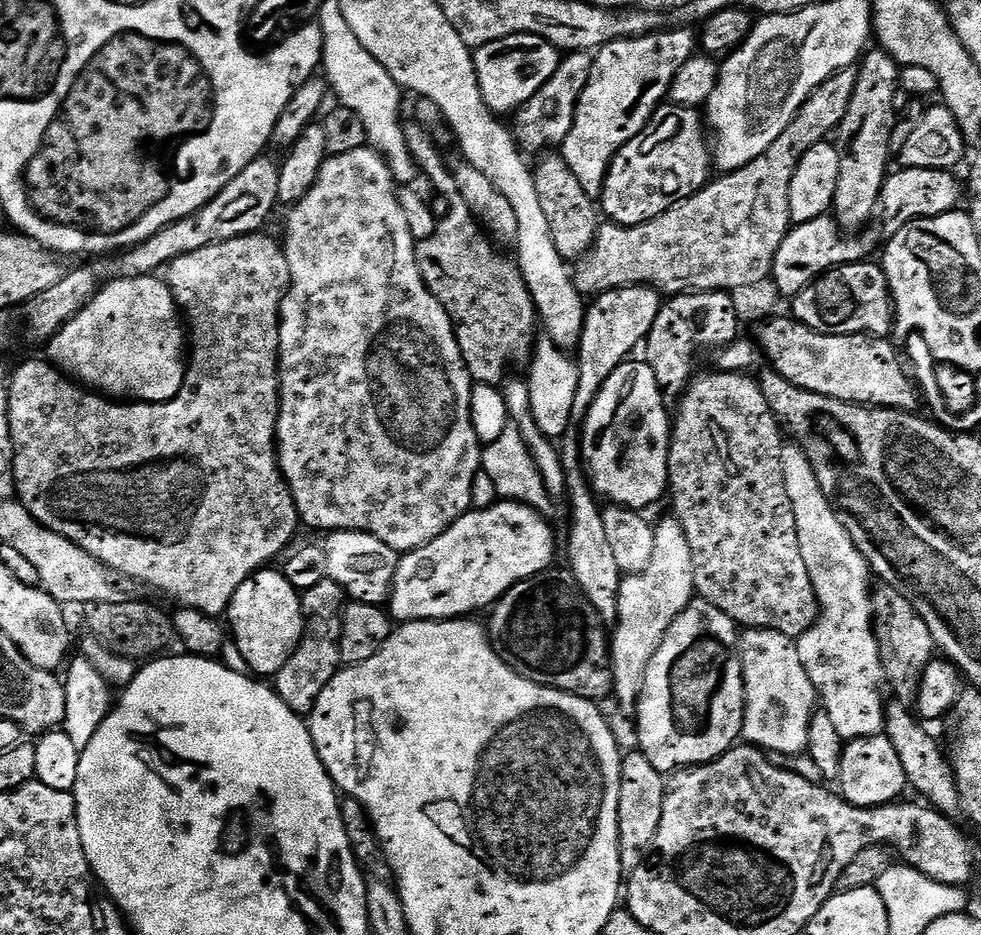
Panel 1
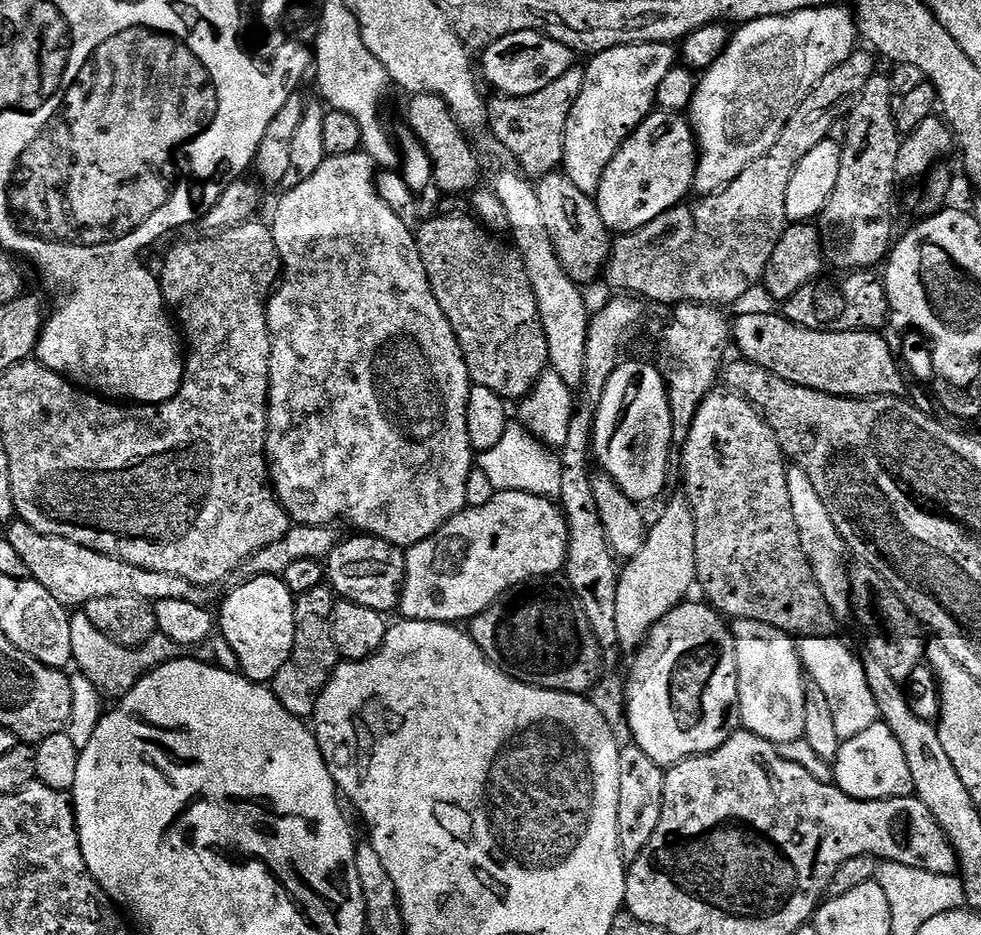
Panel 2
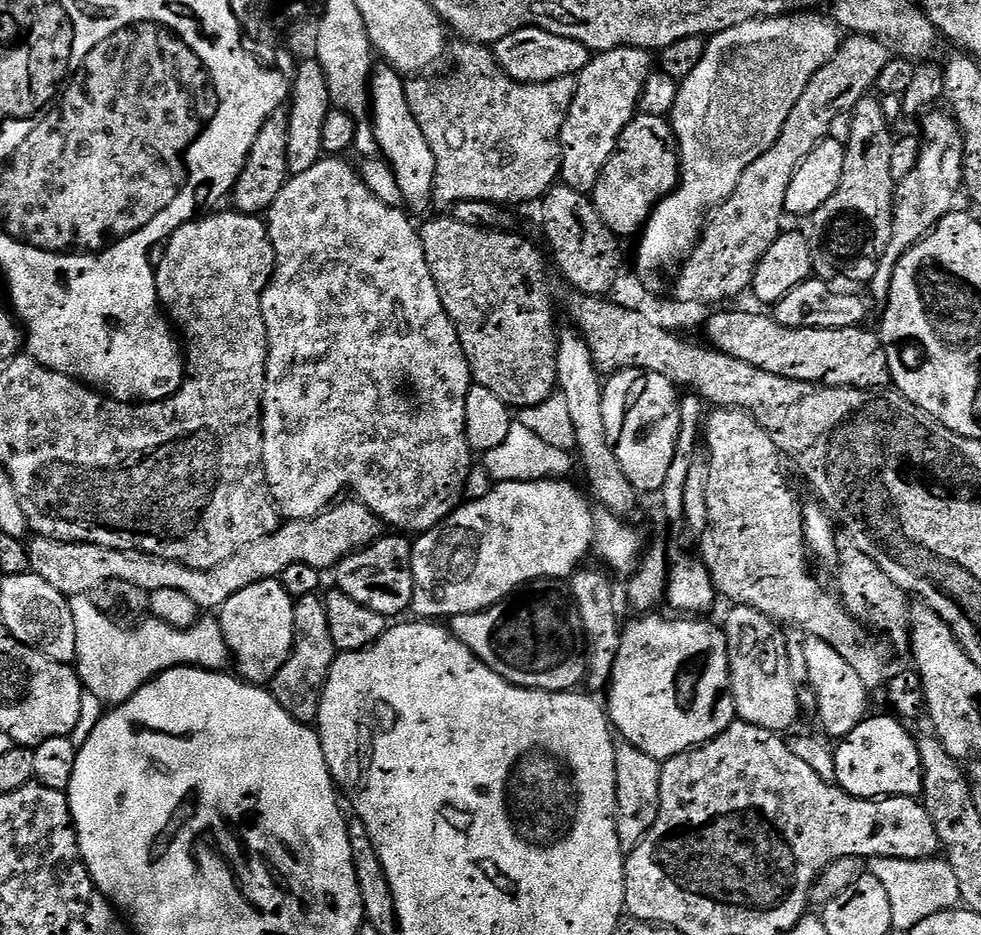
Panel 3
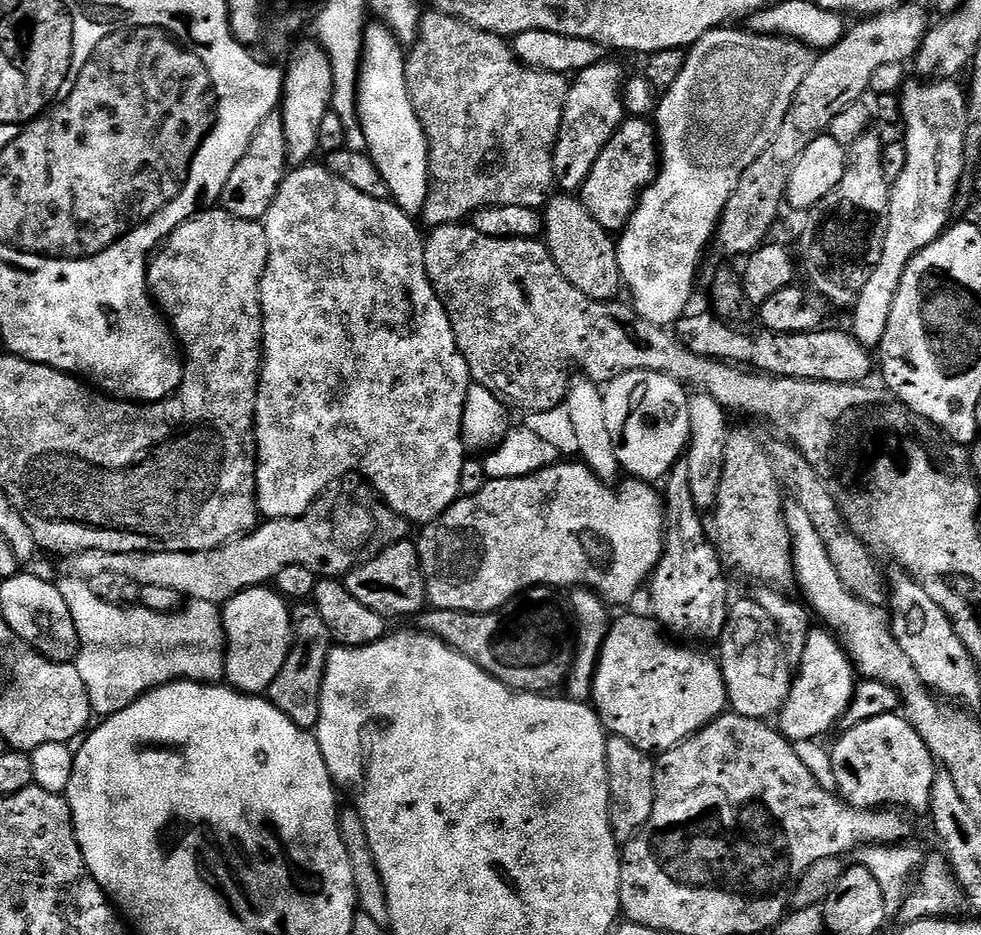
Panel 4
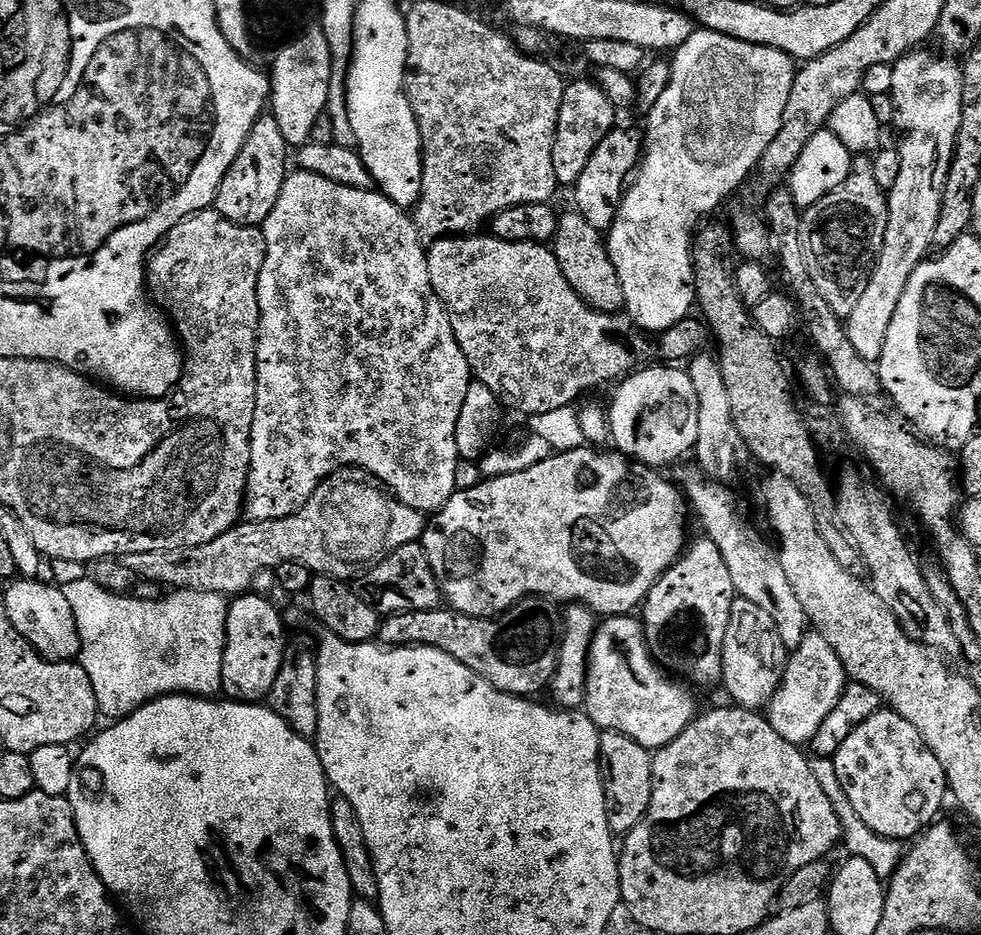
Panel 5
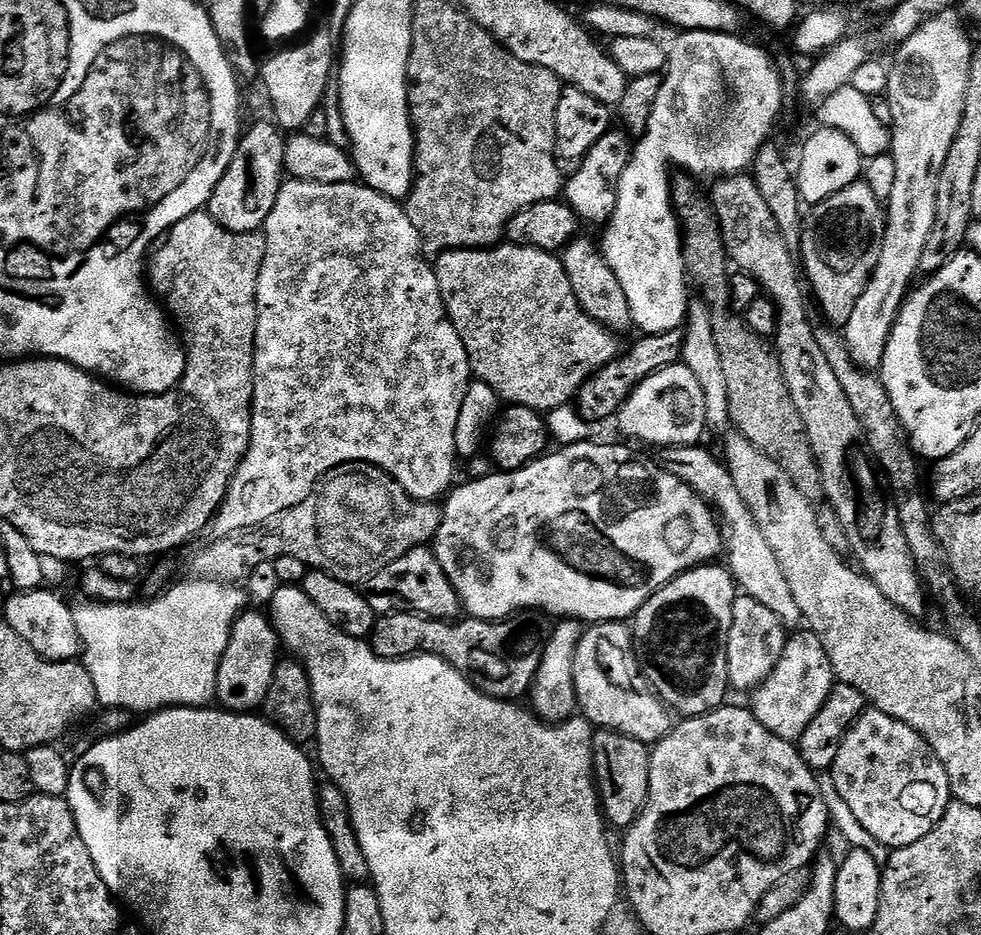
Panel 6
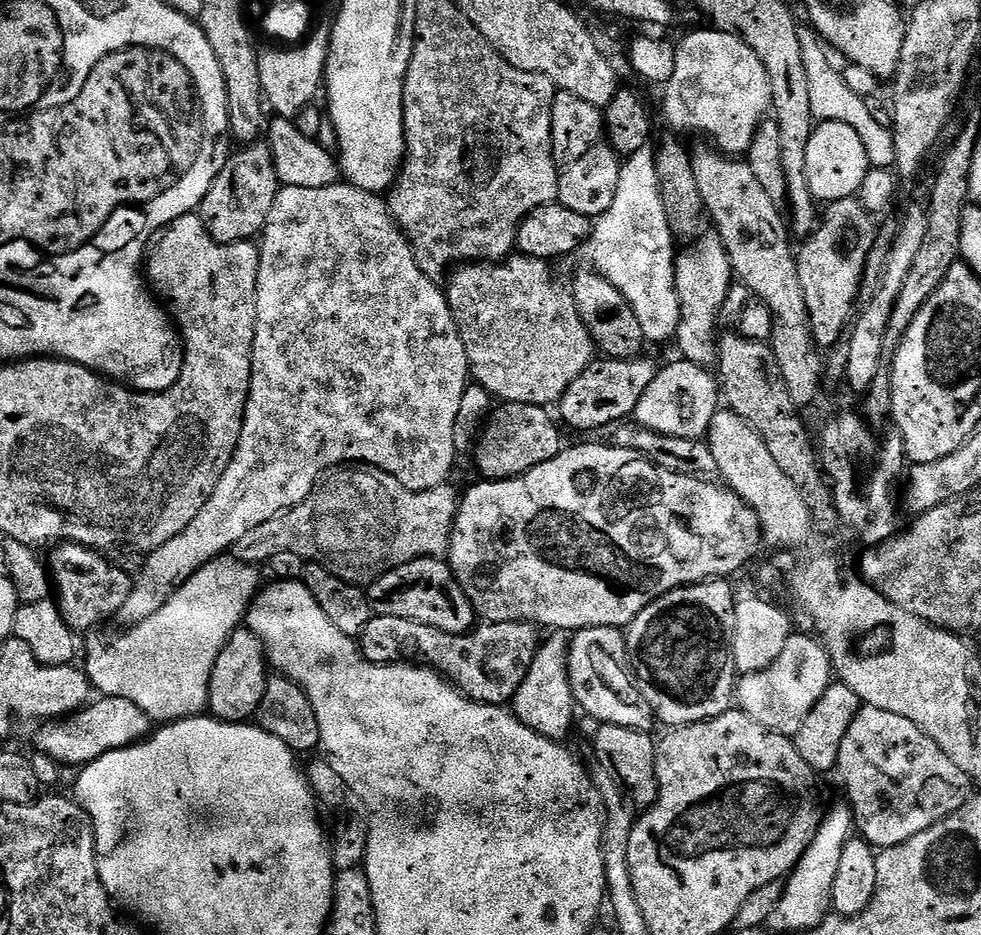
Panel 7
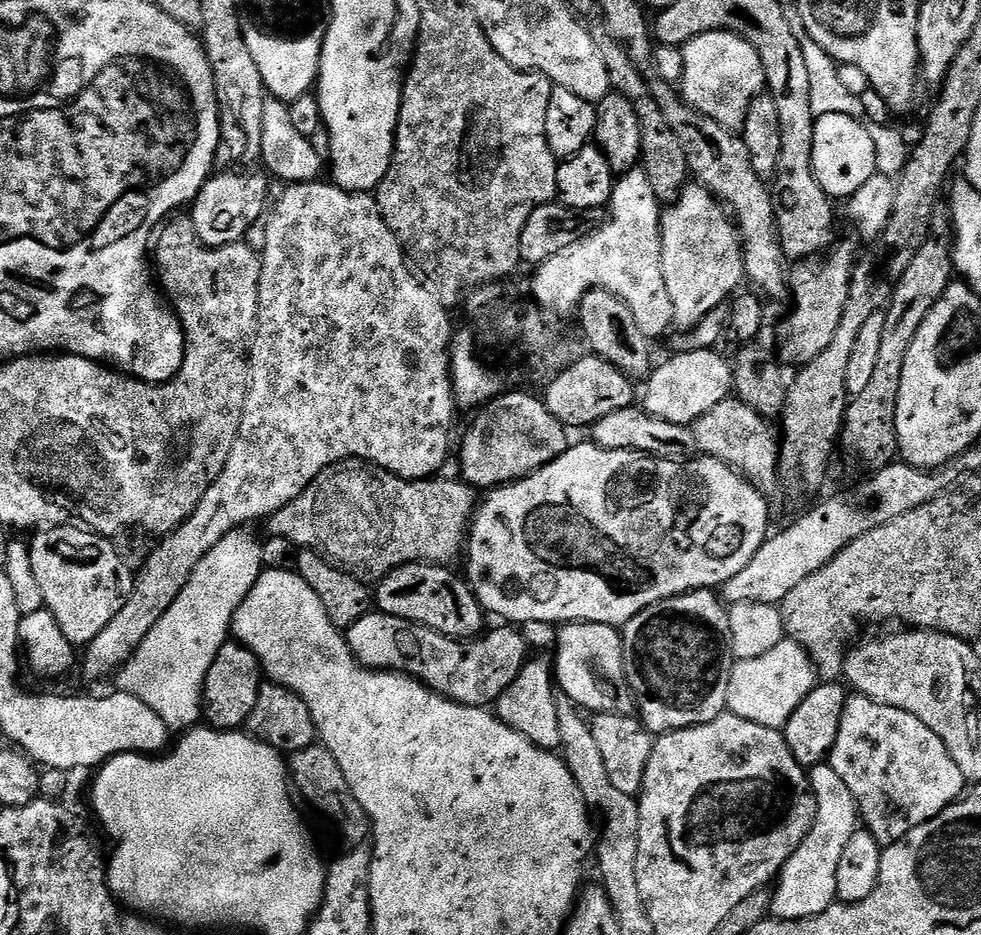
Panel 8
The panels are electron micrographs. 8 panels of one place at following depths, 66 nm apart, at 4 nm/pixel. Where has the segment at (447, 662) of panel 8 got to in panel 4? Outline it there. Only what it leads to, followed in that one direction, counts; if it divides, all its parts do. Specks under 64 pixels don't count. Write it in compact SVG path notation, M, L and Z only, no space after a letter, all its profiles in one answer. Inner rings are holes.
M541 586L527 588L515 600L508 601L494 612L459 612L458 610L442 610L429 607L415 617L415 627L430 636L436 636L443 644L449 644L454 651L470 658L486 674L501 680L507 688L518 692L535 692L548 694L556 687L563 685L568 679L568 671L572 668L574 651L574 624L570 619L569 609L560 601L561 593L555 588Z

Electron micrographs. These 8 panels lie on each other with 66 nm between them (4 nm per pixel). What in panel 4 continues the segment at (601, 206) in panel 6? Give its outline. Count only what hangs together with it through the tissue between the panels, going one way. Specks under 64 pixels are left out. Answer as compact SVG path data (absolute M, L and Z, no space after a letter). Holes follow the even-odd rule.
M628 118L606 142L606 150L598 154L590 178L580 187L578 199L590 210L594 222L606 231L619 234L624 231L640 194L656 179L660 162L660 150L655 127L644 118Z

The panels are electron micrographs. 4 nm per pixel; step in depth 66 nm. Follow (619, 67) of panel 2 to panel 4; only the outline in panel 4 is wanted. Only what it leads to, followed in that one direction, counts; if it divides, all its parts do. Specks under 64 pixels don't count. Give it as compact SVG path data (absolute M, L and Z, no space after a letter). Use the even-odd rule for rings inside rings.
M605 58L600 63L575 73L574 79L569 83L566 106L562 110L562 126L552 155L552 179L561 193L579 193L586 178L590 178L590 170L594 170L594 162L598 162L598 154L606 150L606 142L610 142L612 135L624 123L625 79L626 72L611 58Z

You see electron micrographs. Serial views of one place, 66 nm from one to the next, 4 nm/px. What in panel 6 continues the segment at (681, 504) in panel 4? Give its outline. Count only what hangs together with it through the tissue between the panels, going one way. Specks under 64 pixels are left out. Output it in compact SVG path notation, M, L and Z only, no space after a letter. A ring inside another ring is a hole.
M719 563L701 564L674 578L662 586L647 602L638 609L631 621L632 646L640 661L640 670L644 673L652 691L668 705L673 713L681 717L701 716L721 707L730 693L728 675L728 639L730 626L734 622L734 602L738 595L738 585L732 579L727 567Z

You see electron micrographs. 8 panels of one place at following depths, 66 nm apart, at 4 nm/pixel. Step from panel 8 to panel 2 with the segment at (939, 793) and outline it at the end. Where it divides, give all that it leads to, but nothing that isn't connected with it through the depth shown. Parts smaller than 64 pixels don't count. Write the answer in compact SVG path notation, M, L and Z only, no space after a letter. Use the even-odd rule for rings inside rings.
M877 722L874 726L862 730L862 734L854 734L854 738L841 743L834 765L834 783L850 798L859 800L885 800L911 796L914 793L910 765L906 762L902 742L894 738L890 726L883 722Z

